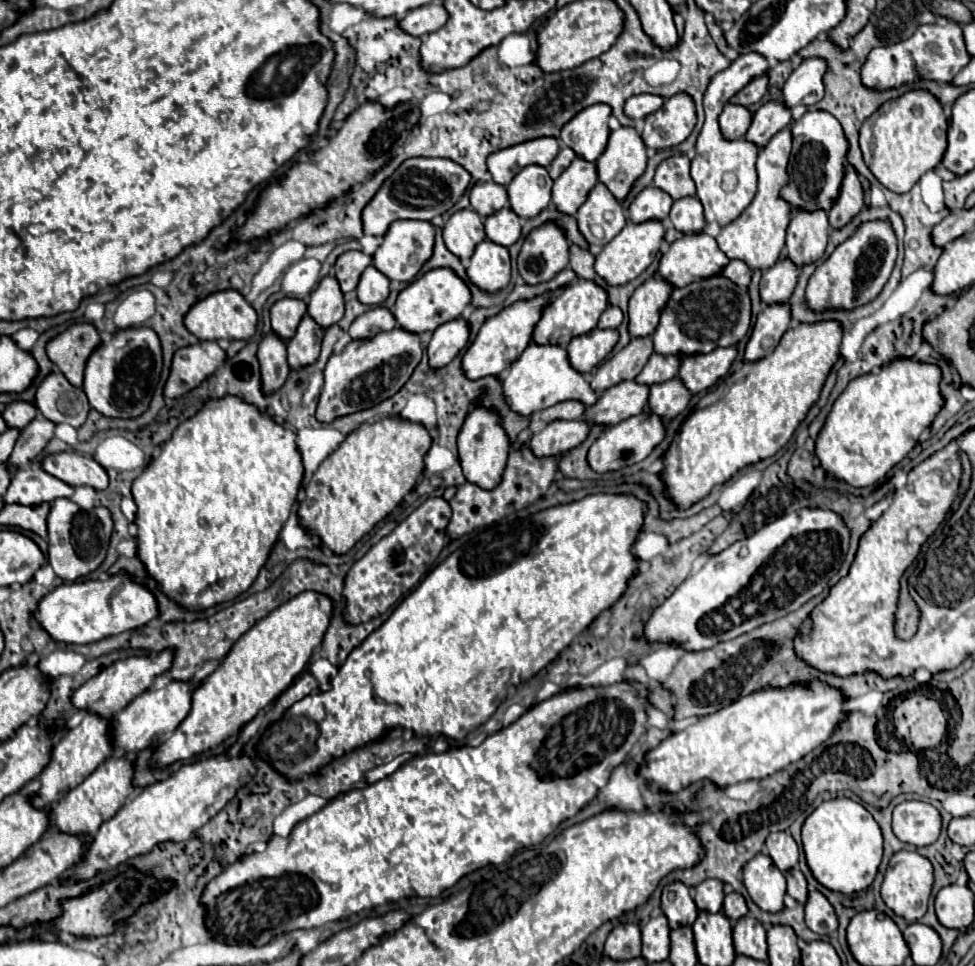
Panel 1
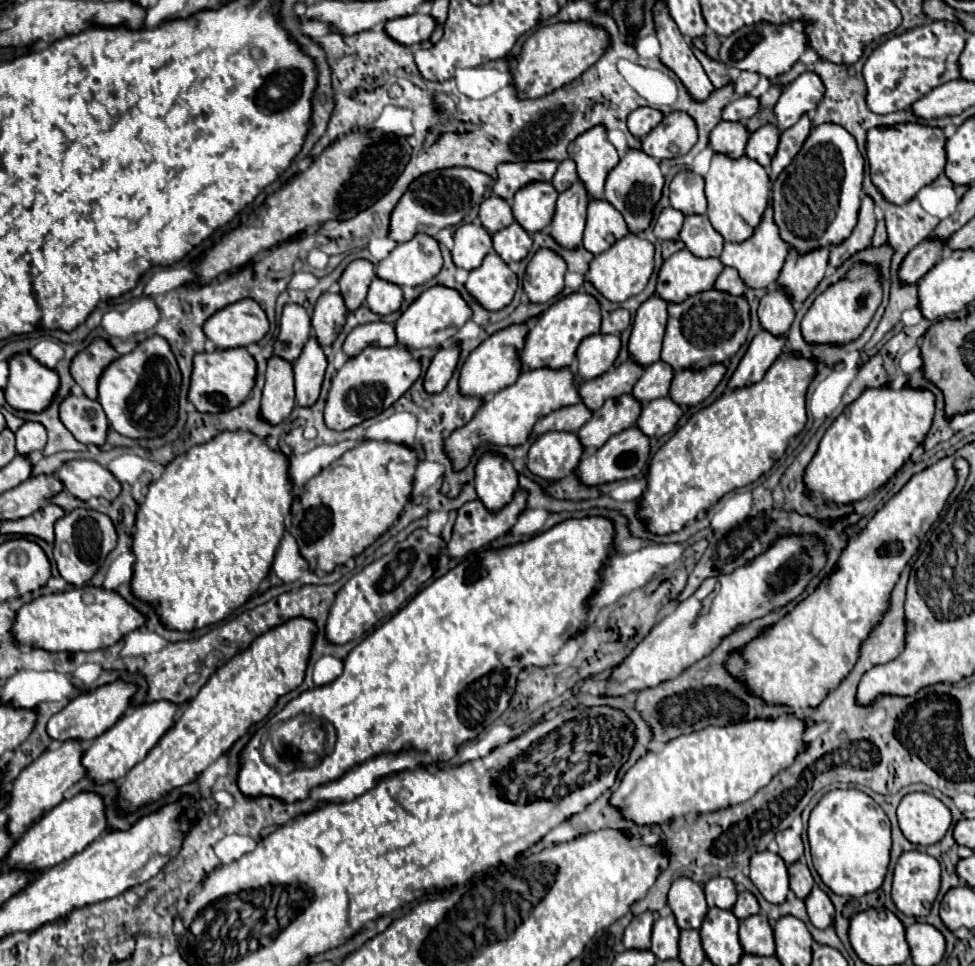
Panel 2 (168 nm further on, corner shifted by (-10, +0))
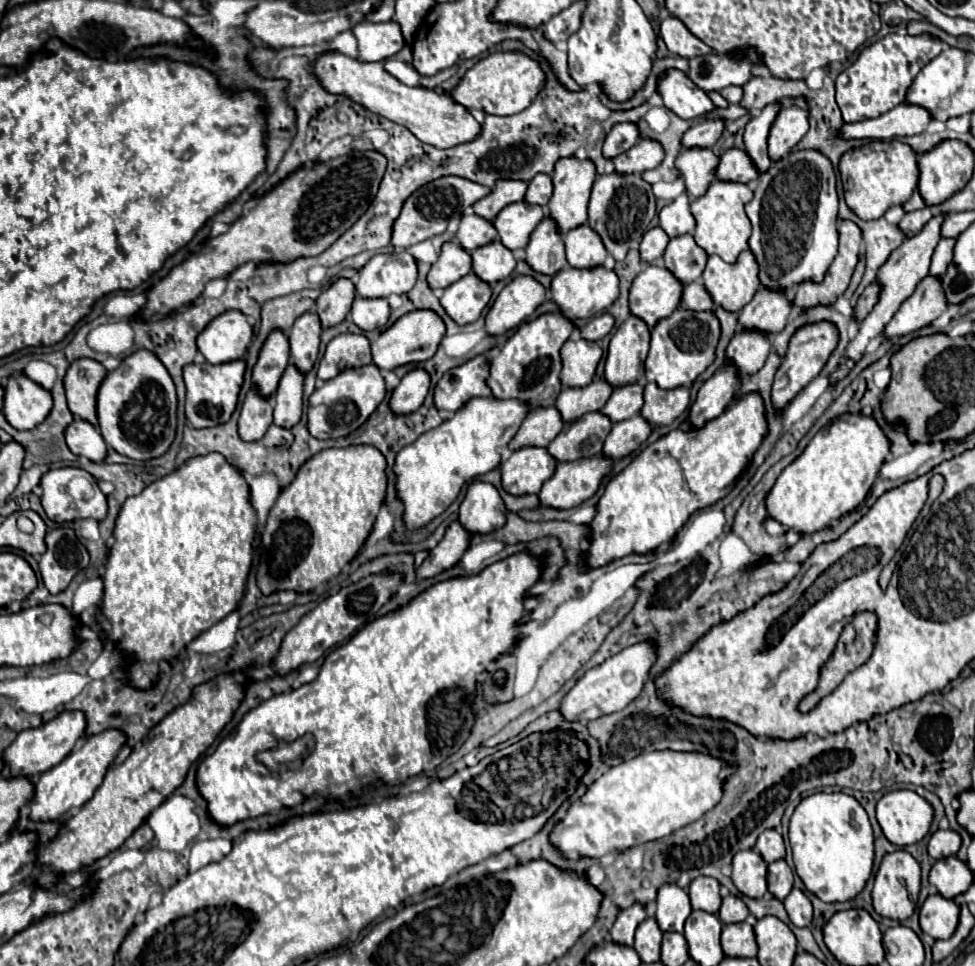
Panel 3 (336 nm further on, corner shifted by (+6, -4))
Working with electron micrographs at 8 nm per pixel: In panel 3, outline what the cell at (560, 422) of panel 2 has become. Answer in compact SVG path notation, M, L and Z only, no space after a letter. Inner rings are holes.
M556 406L534 408L520 424L508 448L518 450L522 446L548 446L562 432L562 428L564 428L564 420Z

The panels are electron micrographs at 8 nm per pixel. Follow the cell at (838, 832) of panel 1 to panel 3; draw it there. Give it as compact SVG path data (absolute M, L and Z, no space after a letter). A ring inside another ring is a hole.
M818 792L804 798L790 818L790 846L795 871L822 902L852 900L872 874L874 836L866 810L844 792Z

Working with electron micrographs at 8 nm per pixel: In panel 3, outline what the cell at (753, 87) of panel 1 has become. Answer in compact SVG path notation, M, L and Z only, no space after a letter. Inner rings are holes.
M702 118L694 126L688 128L688 132L682 138L684 146L714 146L716 140L722 136L726 128L726 120L722 118Z

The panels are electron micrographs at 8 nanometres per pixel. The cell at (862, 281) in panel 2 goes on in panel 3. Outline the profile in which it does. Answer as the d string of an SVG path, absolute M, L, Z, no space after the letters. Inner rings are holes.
M820 320L814 324L804 324L800 326L788 344L786 356L776 372L774 384L772 384L772 402L776 408L784 408L814 376L820 374L820 370L824 368L828 356L836 350L838 346L838 328L834 322L830 320Z

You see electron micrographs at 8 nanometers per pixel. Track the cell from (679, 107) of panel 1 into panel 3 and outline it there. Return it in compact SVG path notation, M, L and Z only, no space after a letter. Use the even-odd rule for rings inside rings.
M640 136L630 150L614 158L614 166L622 174L642 174L644 170L656 168L662 160L664 160L662 144L652 138Z

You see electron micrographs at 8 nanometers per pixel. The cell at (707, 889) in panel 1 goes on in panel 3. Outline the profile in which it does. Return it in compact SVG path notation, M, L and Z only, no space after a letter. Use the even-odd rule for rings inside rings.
M700 876L690 884L688 894L690 894L694 910L704 910L704 912L712 912L712 914L718 912L720 900L722 900L718 880Z

